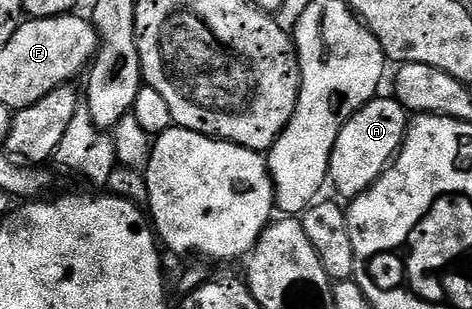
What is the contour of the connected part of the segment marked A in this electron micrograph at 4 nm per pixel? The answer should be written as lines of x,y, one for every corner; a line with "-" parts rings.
376,97
353,113
337,133
328,163
329,183
335,186
334,194
344,195
339,197
350,201
368,191
387,170
391,160
399,154
399,146
407,135
408,122
409,112
395,98

